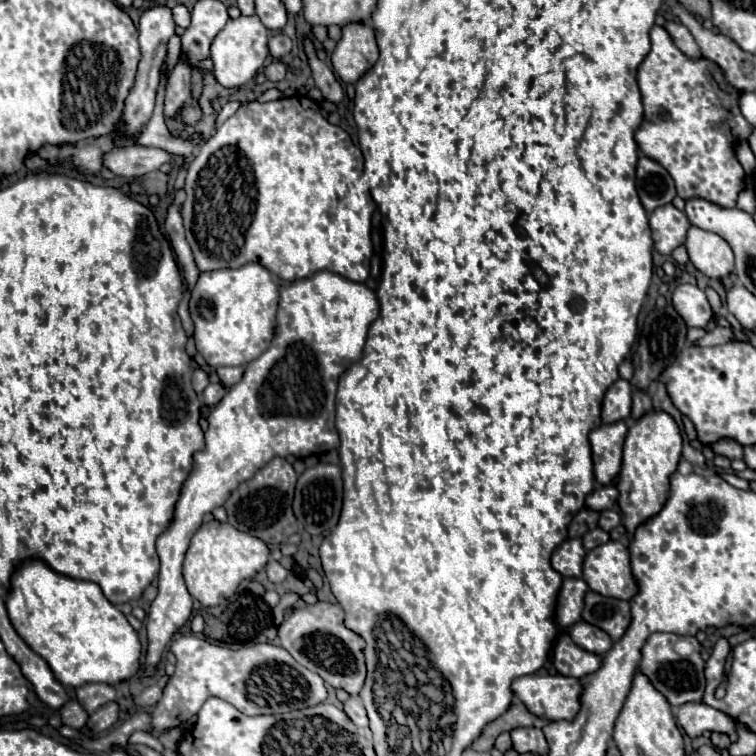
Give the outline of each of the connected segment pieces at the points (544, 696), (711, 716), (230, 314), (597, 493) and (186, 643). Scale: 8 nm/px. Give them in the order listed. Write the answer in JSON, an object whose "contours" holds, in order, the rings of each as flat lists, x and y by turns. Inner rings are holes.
{"contours":[[[525,675,515,679,511,689,541,719,573,721,581,709,583,685,575,677]],[[685,703,679,707,677,713,679,725,683,727,683,731,691,737,697,739,703,735,703,731,721,731,727,733,731,729,731,739,737,739,735,727,733,727,733,719,729,715,725,715,723,711,717,711,713,707,705,707,705,703]],[[259,263,237,269,217,269,199,275,193,287,189,313,195,323,195,345,203,359,213,365,247,365,257,359,273,339,279,291,271,273]],[[597,485,595,491,587,497,585,505,591,509,597,509,597,511,611,509,617,503,617,495,619,495,619,491,615,485]],[[181,635,171,643,171,653,177,659,175,673,171,675,159,705,151,713,153,723,149,733,153,737,193,719,207,697,219,697,245,715,269,715,269,711,287,713,327,699,325,681,307,667,301,667,281,645,255,643,233,651,217,641,201,639,197,635]]]}

